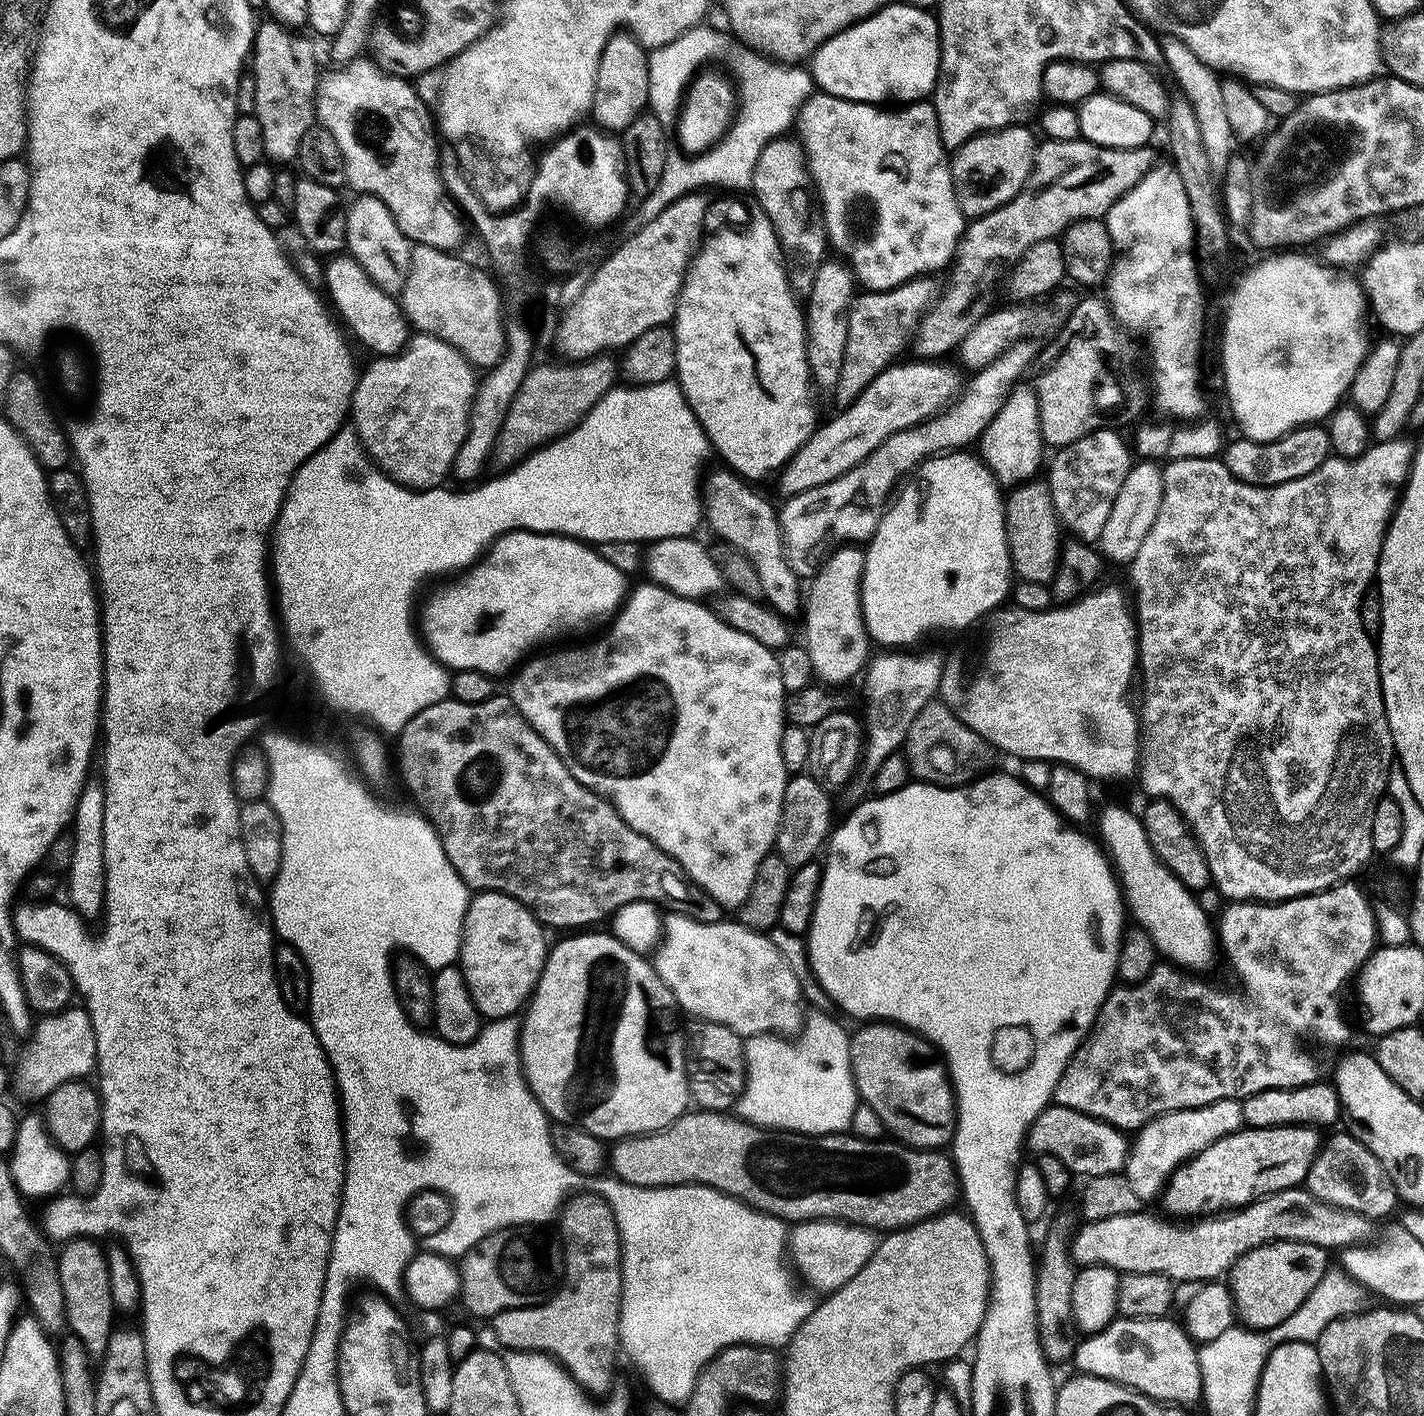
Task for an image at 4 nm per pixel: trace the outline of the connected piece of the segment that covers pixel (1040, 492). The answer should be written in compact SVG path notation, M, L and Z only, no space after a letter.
M1035 478L1011 489L1006 496L1004 517L1013 573L1020 580L1039 580L1042 584L1051 585L1060 568L1062 525L1054 510L1054 498L1047 483L1043 479Z

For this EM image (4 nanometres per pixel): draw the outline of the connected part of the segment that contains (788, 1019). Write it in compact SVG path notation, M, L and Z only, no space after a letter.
M672 914L669 917L664 920L660 947L654 953L654 967L687 1015L689 1012L697 1016L697 1021L726 1026L742 1038L773 1034L781 1038L799 1037L806 1023L804 992L800 989L795 970L788 965L787 958L768 941L769 937L765 933L752 932L739 922L703 924L694 922L689 916Z

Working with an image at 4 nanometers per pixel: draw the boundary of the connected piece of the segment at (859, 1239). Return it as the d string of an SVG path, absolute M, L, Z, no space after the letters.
M813 1220L797 1224L791 1229L788 1242L790 1260L795 1271L804 1275L805 1282L809 1284L807 1287L813 1293L824 1292L823 1294L837 1292L846 1286L846 1282L858 1278L870 1258L874 1258L877 1247L878 1236L873 1229L859 1228L857 1224L835 1220Z

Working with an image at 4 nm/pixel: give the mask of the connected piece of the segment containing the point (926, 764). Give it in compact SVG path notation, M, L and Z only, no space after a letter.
M943 702L928 704L922 714L914 718L902 752L907 756L910 770L917 781L937 784L939 788L962 788L975 784L985 773L997 767L998 759L996 749L974 734L974 730L963 724Z

